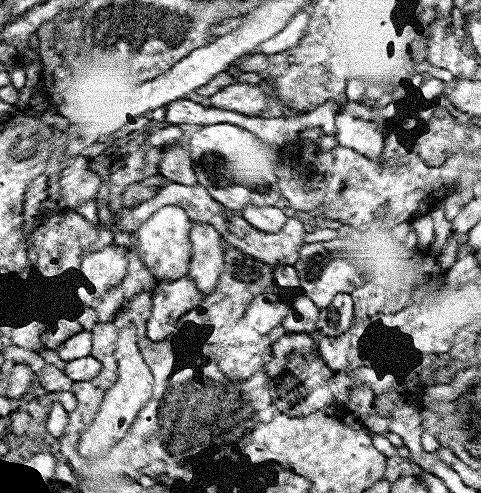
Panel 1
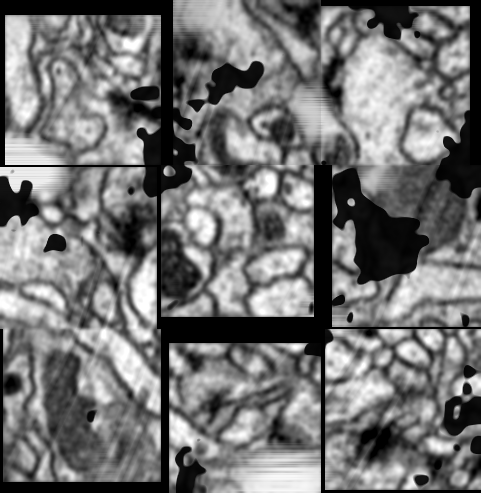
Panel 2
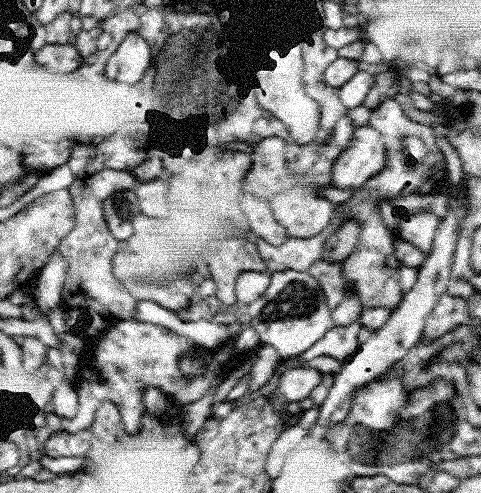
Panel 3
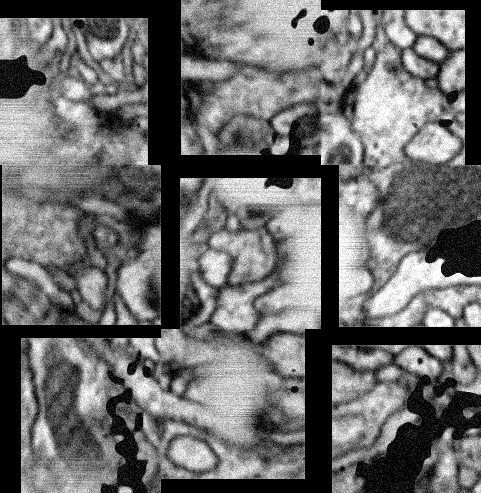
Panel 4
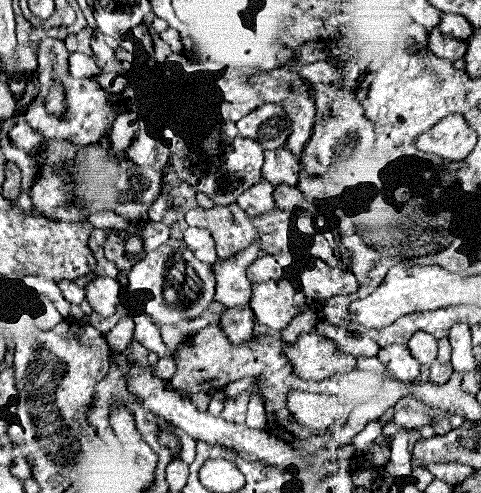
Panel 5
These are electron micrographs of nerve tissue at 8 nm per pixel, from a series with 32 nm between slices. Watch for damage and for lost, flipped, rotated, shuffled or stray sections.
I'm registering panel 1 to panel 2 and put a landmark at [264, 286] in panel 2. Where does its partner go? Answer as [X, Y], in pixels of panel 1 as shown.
[189, 231]

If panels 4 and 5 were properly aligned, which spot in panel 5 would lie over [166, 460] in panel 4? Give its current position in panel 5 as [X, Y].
[199, 483]

